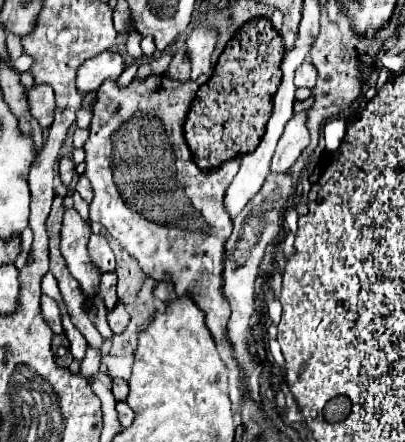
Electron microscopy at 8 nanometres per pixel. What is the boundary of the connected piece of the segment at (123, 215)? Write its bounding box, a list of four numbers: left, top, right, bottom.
[85,74,241,350]

